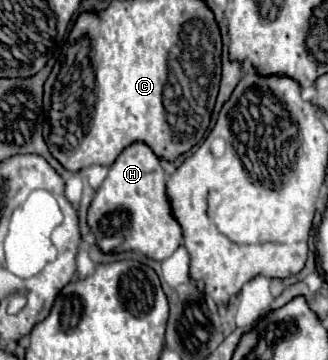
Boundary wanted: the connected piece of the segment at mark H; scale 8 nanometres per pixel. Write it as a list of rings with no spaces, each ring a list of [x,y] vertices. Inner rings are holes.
[[[146,143],[128,145],[110,165],[88,209],[88,223],[102,251],[140,251],[150,259],[164,261],[182,243],[182,229],[166,195],[166,173]]]

